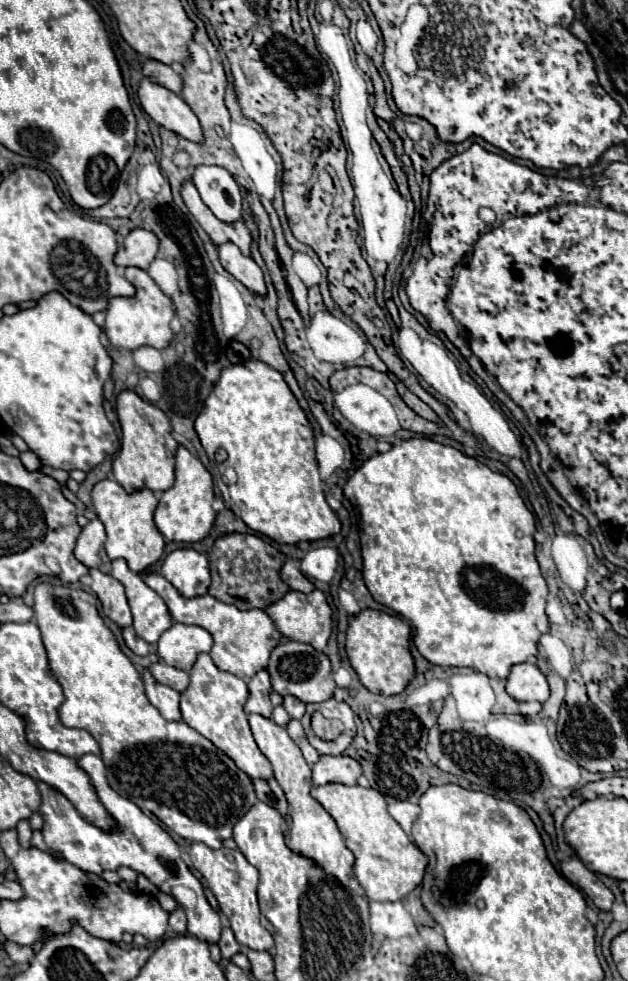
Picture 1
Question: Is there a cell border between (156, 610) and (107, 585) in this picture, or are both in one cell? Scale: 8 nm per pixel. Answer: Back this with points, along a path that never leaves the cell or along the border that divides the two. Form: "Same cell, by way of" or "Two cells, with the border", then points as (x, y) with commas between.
Two cells, with the border (111, 574), (112, 577), (115, 577), (118, 581), (120, 581), (122, 585), (124, 585), (125, 596), (127, 597), (128, 605), (132, 612), (133, 626)

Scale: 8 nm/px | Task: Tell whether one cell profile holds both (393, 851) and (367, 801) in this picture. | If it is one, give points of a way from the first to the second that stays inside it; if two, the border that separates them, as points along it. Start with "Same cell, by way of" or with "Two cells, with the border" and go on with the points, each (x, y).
Same cell, by way of (373, 830)

